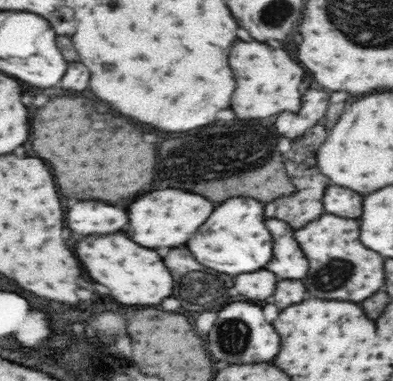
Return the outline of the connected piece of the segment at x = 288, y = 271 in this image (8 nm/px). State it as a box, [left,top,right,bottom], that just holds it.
[269,220,307,280]

